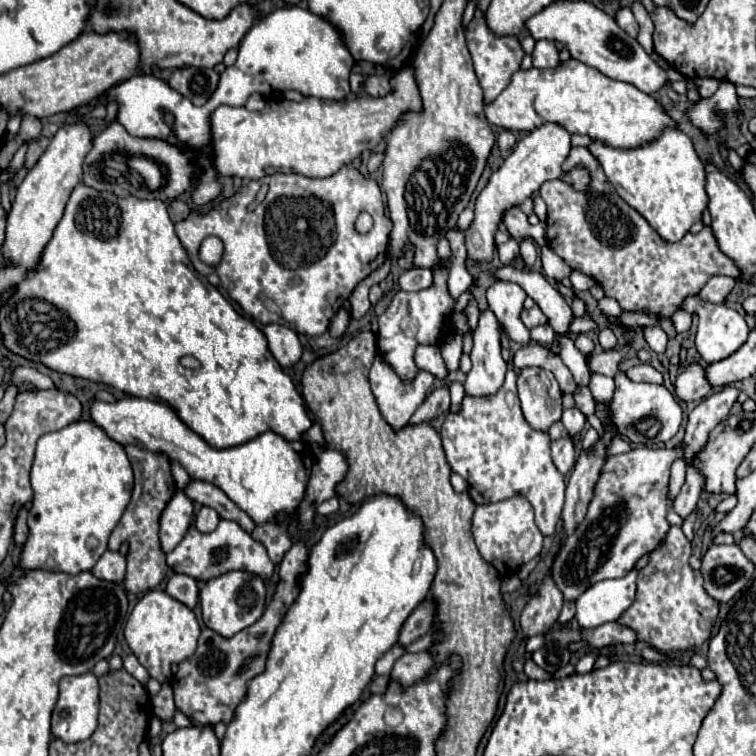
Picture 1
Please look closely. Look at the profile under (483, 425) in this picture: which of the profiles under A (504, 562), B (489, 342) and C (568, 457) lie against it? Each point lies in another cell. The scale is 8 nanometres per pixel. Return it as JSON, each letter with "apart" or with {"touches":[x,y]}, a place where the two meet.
{"A":{"touches":[527,501]},"B":{"touches":[489,394]},"C":{"touches":[553,461]}}

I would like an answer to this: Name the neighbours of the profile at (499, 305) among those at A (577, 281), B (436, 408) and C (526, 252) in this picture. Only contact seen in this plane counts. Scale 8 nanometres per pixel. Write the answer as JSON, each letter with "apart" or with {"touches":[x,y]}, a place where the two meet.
{"A":"apart","B":"apart","C":"apart"}

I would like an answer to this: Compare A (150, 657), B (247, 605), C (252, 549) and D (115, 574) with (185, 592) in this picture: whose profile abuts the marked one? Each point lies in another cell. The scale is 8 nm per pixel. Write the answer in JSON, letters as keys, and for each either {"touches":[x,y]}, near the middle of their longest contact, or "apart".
{"A":{"touches":[177,600]},"B":{"touches":[199,593]},"C":{"touches":[189,575]},"D":"apart"}

